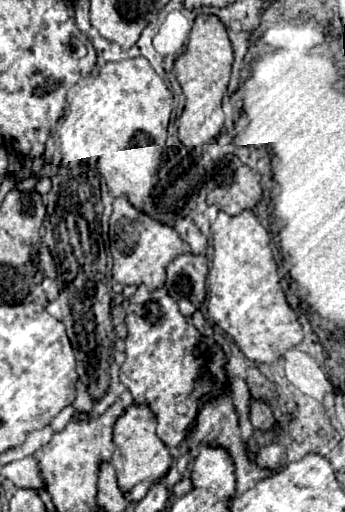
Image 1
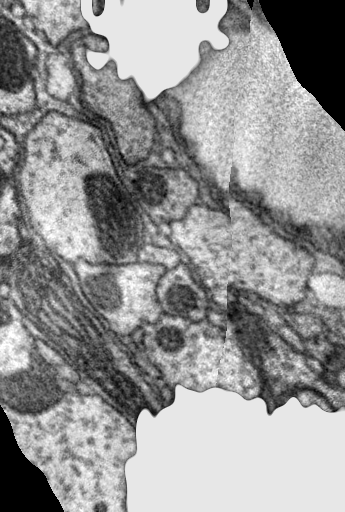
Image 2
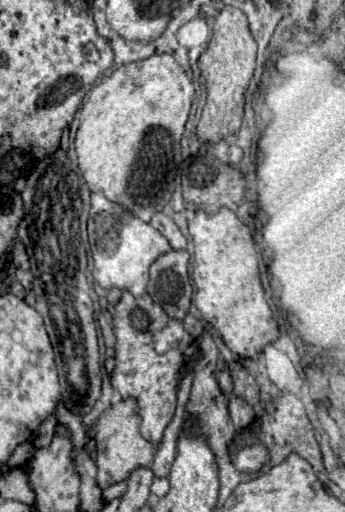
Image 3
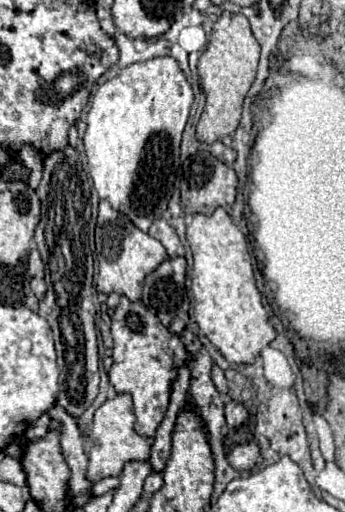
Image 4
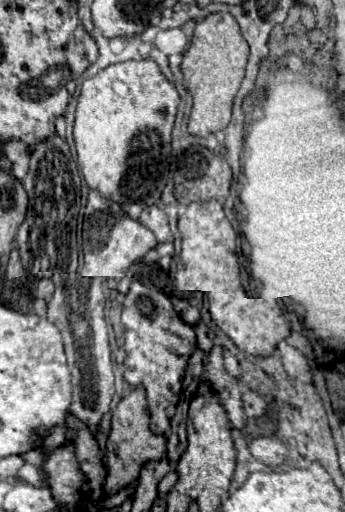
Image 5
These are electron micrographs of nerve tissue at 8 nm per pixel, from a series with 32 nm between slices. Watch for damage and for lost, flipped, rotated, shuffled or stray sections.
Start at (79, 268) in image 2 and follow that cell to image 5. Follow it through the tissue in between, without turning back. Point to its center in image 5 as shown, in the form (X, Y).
(111, 243)

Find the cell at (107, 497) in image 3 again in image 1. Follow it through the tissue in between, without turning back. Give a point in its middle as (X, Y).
(137, 494)

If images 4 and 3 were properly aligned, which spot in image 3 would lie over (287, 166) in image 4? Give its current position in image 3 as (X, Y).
(297, 159)

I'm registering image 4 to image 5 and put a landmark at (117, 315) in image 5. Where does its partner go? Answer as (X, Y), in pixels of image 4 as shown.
(108, 328)

